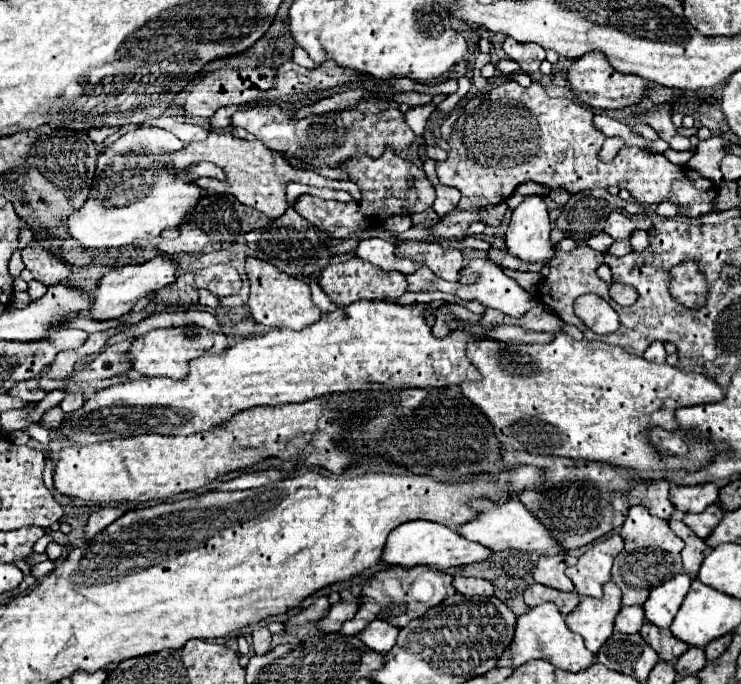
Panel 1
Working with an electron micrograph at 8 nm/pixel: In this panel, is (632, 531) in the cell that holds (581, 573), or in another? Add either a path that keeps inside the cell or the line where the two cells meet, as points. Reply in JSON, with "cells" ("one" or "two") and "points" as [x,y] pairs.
{"cells":"two","points":[[620,535],[623,538],[623,541]]}

